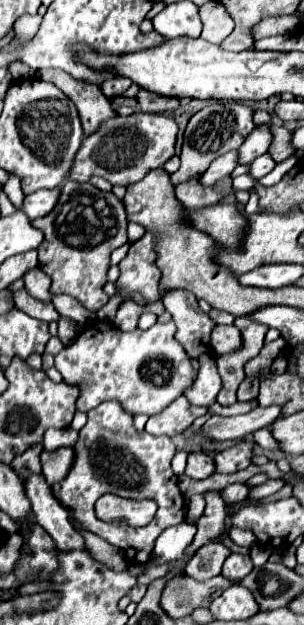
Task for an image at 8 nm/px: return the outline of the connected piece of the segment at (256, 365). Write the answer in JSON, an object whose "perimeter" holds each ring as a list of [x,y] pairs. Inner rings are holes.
{"perimeter":[[[280,336],[277,340],[264,344],[260,353],[245,364],[246,377],[260,377],[268,374],[279,351],[286,346],[286,340]]]}

